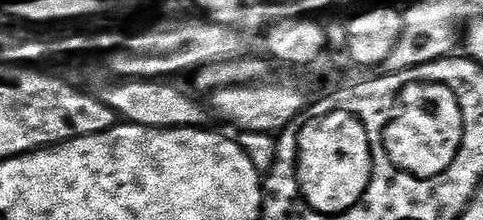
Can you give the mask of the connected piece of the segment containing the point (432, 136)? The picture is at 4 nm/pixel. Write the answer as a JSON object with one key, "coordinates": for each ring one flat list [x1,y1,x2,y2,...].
{"coordinates":[[409,84,401,91,399,103,385,126,383,146,399,170,420,180,433,180,455,162,464,125,459,102,446,84]]}

